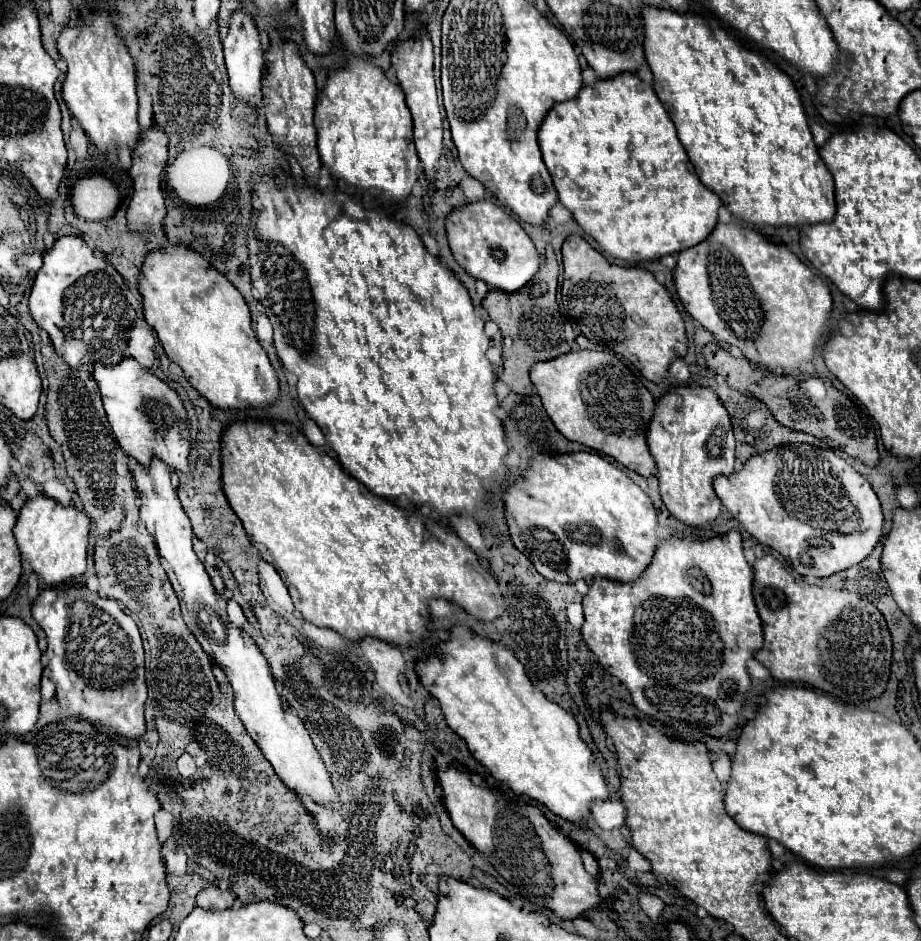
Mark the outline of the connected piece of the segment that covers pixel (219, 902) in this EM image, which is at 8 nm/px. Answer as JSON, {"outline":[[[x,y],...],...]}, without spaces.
{"outline":[[[210,886],[206,890],[202,890],[196,896],[196,906],[206,908],[206,910],[226,910],[232,906],[232,902],[236,900],[234,892],[230,890],[220,890],[218,886]]]}

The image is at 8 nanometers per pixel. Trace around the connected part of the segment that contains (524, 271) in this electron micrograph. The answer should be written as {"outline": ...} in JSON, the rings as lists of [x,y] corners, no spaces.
{"outline":[[[490,200],[470,202],[464,208],[450,212],[446,218],[446,234],[454,260],[472,278],[484,280],[494,290],[508,294],[518,292],[540,268],[540,256],[530,236],[506,210]]]}

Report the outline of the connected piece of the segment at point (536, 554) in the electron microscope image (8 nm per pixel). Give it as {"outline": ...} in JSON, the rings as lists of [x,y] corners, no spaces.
{"outline":[[[576,452],[576,454],[562,454],[562,456],[546,456],[546,454],[536,456],[526,472],[526,478],[520,478],[516,484],[512,484],[508,488],[508,492],[504,494],[504,502],[506,502],[506,520],[508,520],[508,528],[510,528],[514,546],[532,560],[536,570],[546,580],[552,580],[552,582],[574,584],[578,580],[590,582],[594,578],[608,578],[608,580],[616,580],[616,582],[634,582],[642,576],[642,572],[646,572],[646,568],[652,562],[652,556],[660,544],[660,540],[656,536],[656,528],[658,528],[656,508],[654,508],[652,500],[648,498],[648,494],[638,484],[634,484],[620,468],[616,468],[612,462],[608,462],[606,458],[602,458],[594,452]]]}

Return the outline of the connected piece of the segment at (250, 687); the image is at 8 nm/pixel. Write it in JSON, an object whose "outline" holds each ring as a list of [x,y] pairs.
{"outline":[[[152,460],[150,468],[132,466],[132,474],[136,480],[136,490],[142,500],[140,506],[140,520],[146,524],[146,530],[152,534],[154,544],[158,548],[162,566],[172,582],[172,588],[182,606],[182,618],[186,626],[192,630],[204,652],[212,652],[216,664],[226,672],[232,690],[234,690],[234,708],[240,716],[242,724],[246,726],[252,740],[258,744],[266,760],[272,764],[280,780],[298,796],[308,796],[316,804],[338,810],[342,808],[340,794],[332,786],[332,778],[324,768],[324,762],[318,750],[304,728],[304,722],[296,716],[296,712],[282,702],[274,686],[274,678],[270,672],[268,662],[264,660],[258,646],[252,638],[228,622],[226,616],[226,602],[216,594],[210,576],[204,564],[192,550],[192,528],[186,512],[180,506],[180,500],[170,484],[170,468],[164,466],[160,460]]]}

